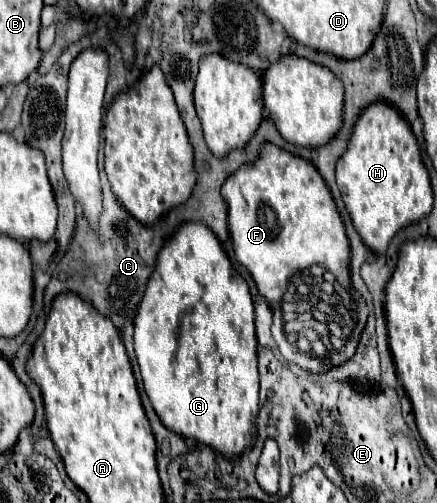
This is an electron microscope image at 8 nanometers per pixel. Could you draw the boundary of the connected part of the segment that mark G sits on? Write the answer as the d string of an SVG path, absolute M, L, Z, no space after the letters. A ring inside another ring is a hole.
M182 224L160 250L156 270L134 318L134 350L144 390L164 426L210 446L226 458L242 456L254 446L258 414L258 342L252 296L246 280L236 276L218 238L206 224Z

